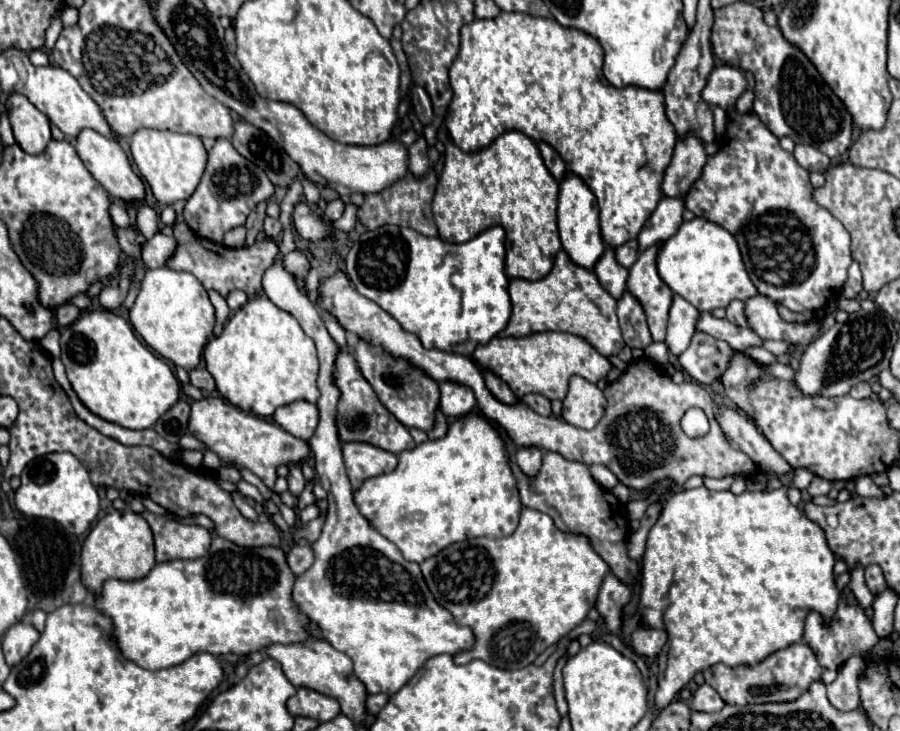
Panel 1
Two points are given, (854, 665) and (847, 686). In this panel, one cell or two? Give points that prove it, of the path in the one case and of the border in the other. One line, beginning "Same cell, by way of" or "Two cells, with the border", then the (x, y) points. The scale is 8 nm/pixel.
Same cell, by way of (848, 676)

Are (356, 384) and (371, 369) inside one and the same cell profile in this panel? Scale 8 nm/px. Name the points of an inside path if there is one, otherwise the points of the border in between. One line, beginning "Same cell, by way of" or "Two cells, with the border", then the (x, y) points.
Two cells, with the border (354, 354), (361, 374), (377, 393), (383, 406), (401, 424), (404, 424), (409, 429)

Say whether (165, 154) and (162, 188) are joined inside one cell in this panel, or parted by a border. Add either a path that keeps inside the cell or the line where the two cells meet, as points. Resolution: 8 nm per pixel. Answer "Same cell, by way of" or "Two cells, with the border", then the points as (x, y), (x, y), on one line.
Same cell, by way of (158, 185)

